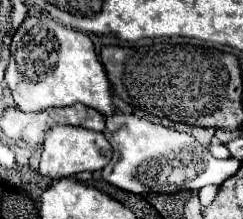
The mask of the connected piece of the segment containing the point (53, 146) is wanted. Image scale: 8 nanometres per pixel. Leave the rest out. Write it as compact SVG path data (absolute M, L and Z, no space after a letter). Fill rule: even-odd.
M56 125L46 133L38 173L48 179L64 179L64 177L74 177L76 173L82 171L98 171L110 159L112 159L112 145L106 141L104 133L72 125Z

